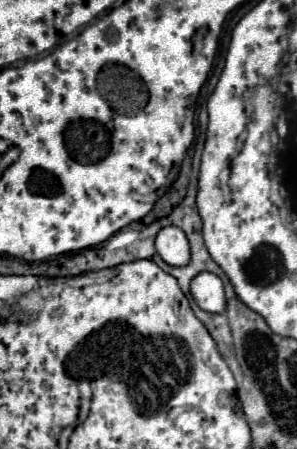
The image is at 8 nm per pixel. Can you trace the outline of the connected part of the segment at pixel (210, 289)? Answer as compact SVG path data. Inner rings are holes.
M204 271L204 273L196 275L196 279L192 279L190 293L200 309L204 309L208 313L224 313L224 309L226 309L224 285L222 285L220 277L216 277L214 273Z

